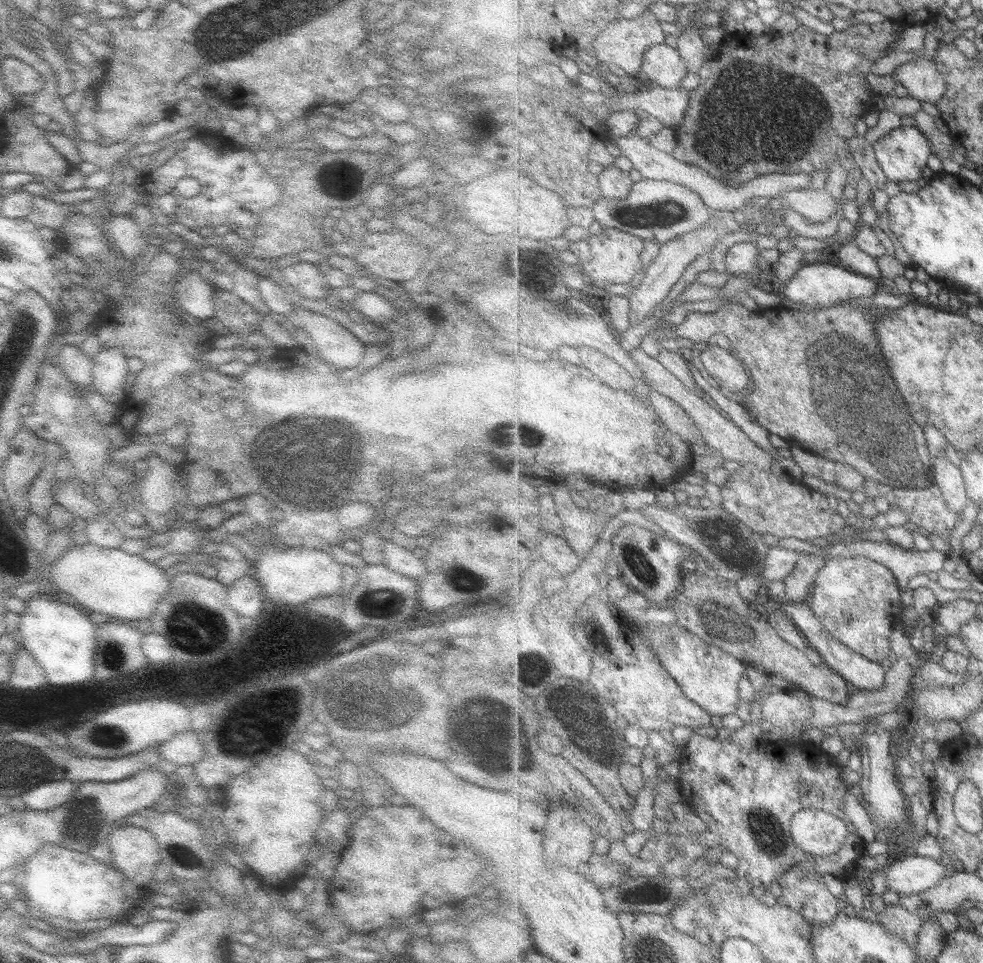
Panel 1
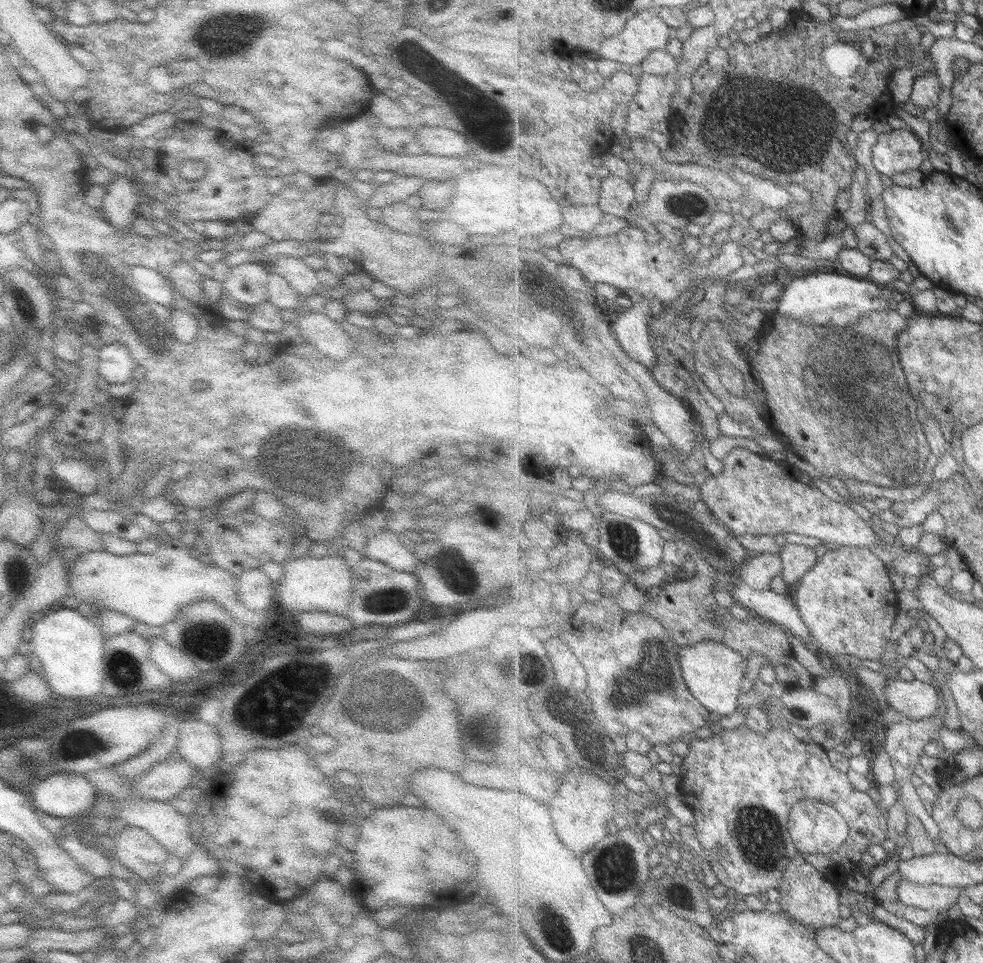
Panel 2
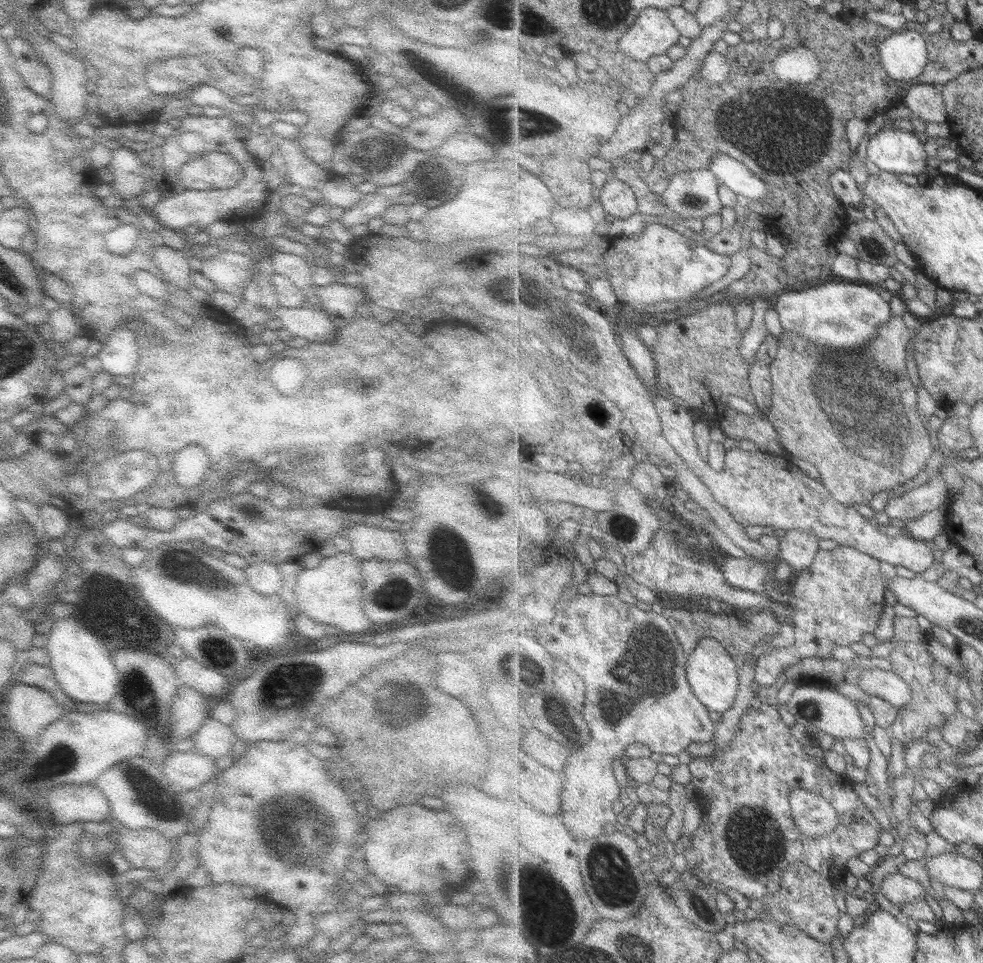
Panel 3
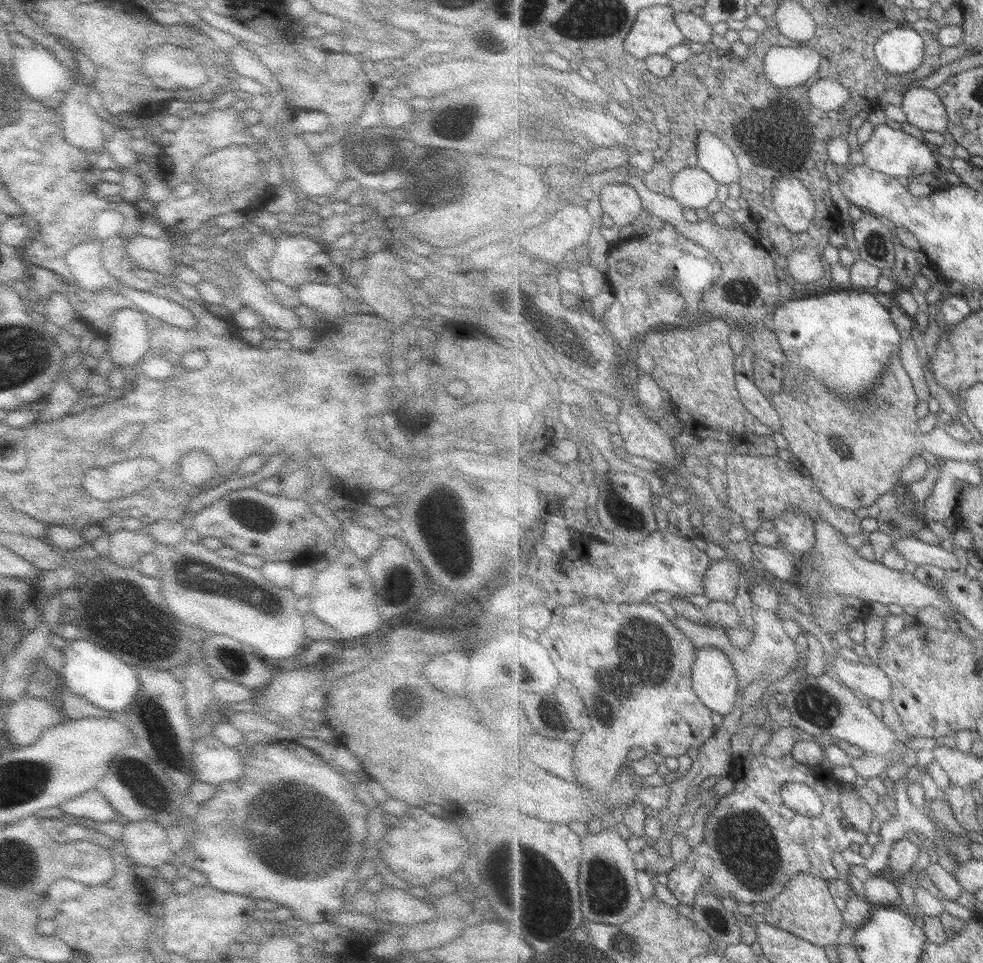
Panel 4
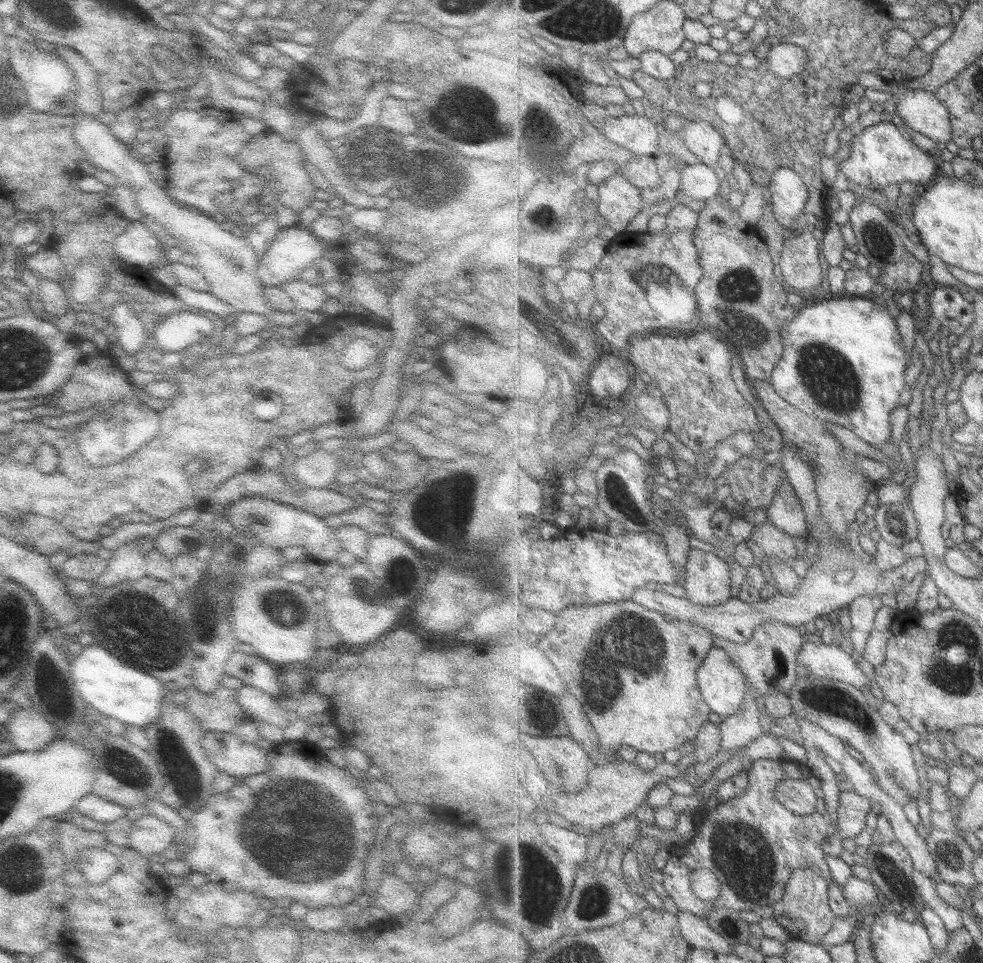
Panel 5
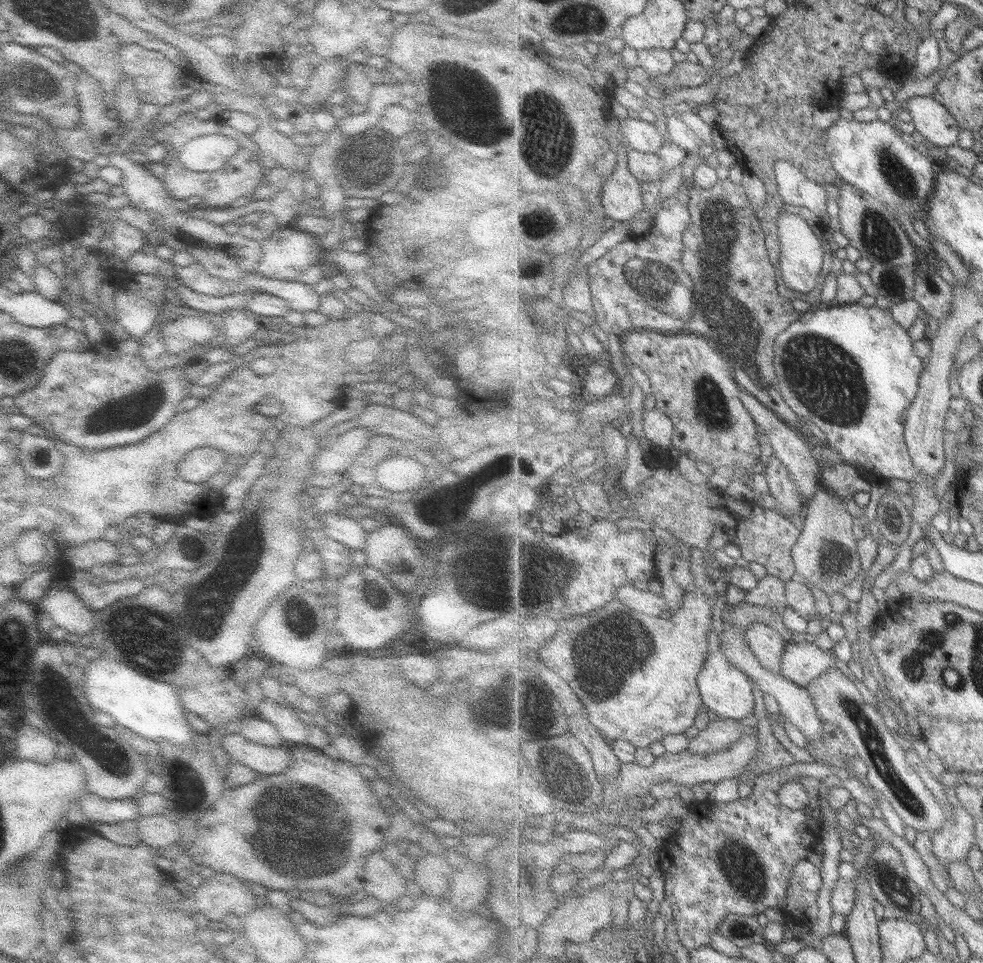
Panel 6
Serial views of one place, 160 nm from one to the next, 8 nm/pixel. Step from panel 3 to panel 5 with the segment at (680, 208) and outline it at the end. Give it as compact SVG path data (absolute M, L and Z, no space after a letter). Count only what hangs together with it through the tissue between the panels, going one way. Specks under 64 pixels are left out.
M693 164L683 170L683 194L685 200L707 202L719 194L719 176L705 164Z

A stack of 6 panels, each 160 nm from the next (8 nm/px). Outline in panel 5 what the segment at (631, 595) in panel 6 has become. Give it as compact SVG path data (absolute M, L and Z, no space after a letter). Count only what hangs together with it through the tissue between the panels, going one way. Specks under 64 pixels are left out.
M784 444L783 466L788 474L788 481L796 490L802 502L808 526L816 528L813 534L818 535L818 553L814 563L802 572L801 584L795 592L789 596L773 595L769 599L753 603L741 601L738 597L713 606L701 606L692 603L687 597L677 597L667 594L660 589L655 591L642 587L635 592L632 598L637 604L645 608L660 612L670 619L683 620L689 624L698 624L712 632L713 635L726 638L732 643L743 644L751 640L754 629L765 621L775 621L787 626L800 627L807 622L815 622L819 616L829 615L836 610L849 607L860 596L897 596L897 592L911 586L917 574L927 571L928 560L922 555L911 557L903 566L881 572L876 562L870 563L859 560L859 556L851 550L849 543L838 539L828 527L828 524L820 517L820 500L816 491L816 478L812 464L803 460L796 451L795 446Z

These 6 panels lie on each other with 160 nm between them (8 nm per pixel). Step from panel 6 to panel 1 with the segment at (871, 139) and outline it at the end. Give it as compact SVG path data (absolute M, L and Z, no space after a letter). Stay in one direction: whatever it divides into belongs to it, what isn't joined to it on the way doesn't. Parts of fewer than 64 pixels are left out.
M899 126L874 144L876 158L889 181L916 182L933 154L932 142L916 126Z

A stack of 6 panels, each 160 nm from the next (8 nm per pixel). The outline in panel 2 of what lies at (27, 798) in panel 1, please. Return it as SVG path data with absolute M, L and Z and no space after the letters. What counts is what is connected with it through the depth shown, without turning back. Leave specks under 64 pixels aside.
M53 773L35 784L28 796L39 813L69 820L93 808L97 791L82 775Z

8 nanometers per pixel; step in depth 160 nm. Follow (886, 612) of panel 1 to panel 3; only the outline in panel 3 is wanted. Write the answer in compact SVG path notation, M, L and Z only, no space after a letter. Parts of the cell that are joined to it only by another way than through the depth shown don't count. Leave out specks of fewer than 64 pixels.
M850 546L821 549L813 564L791 578L795 604L788 618L795 629L792 645L778 644L770 654L757 659L757 685L777 684L779 672L804 658L831 658L840 647L851 647L863 636L873 634L885 608L885 583L881 561Z

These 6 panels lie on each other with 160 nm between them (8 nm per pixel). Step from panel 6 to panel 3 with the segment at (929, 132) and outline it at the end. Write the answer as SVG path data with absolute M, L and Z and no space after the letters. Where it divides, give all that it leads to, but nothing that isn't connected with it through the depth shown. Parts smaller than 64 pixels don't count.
M932 84L913 85L904 96L903 104L925 123L937 122L942 126L948 120L942 87Z

